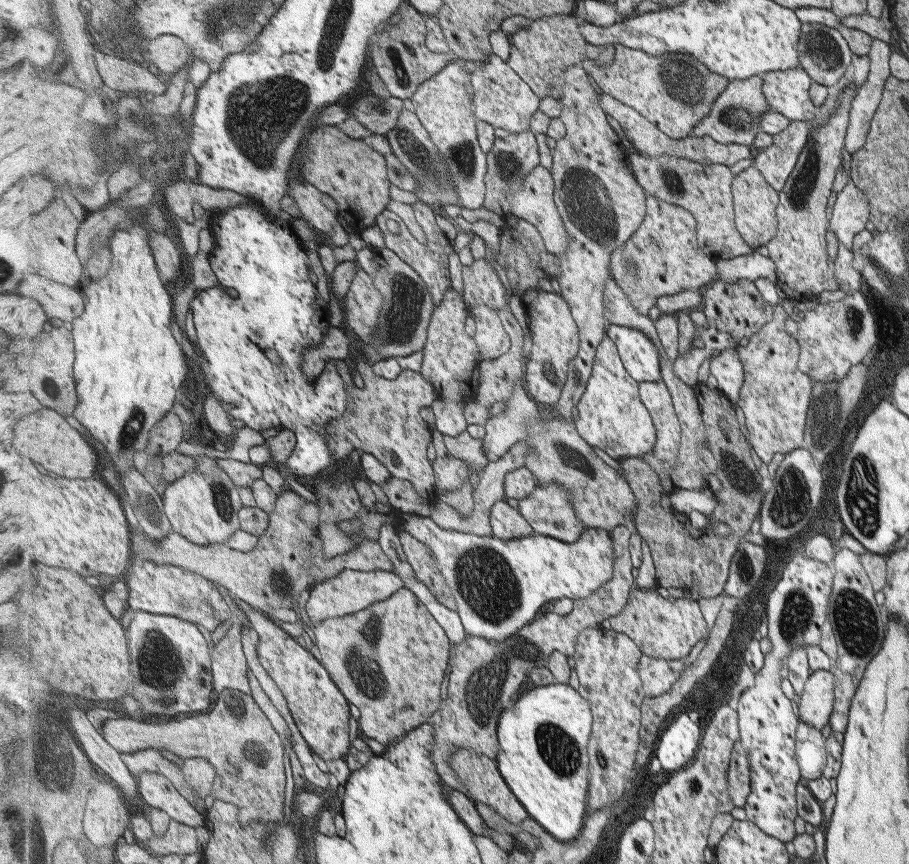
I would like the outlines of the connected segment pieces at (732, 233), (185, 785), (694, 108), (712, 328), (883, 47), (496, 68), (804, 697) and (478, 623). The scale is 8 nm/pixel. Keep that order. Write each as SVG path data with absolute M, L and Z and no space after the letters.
M632 153L631 165L637 182L644 188L647 196L655 195L665 202L675 205L684 206L689 214L696 220L696 235L698 236L698 245L707 249L709 254L715 255L717 259L729 259L735 256L751 254L753 249L745 244L741 235L735 228L733 218L733 203L731 194L731 183L734 174L731 173L728 166L723 164L703 164L663 154L663 156L646 156L643 154Z
M147 749L135 753L122 753L122 759L137 777L142 772L158 772L166 776L178 789L179 792L201 813L208 813L207 804L202 797L196 795L196 787L190 782L182 771L182 766L171 762L161 754L161 749Z
M616 44L615 62L610 65L599 65L595 60L587 60L583 63L583 68L597 82L602 92L637 109L657 128L662 129L665 134L675 139L687 138L689 126L695 126L695 122L699 122L699 118L709 112L709 106L713 105L716 98L729 85L729 80L711 73L703 64L695 61L691 54L668 52L661 56L655 56L644 50L635 50L623 44Z
M739 279L732 283L712 282L701 295L702 312L707 321L707 328L698 327L694 331L694 336L701 340L708 353L726 348L734 349L772 319L774 306L763 300L753 281Z
M873 38L869 52L865 54L869 58L867 78L857 88L856 96L850 102L845 138L845 149L849 154L853 154L866 143L869 123L880 103L883 87L890 77L887 66L889 55L887 43Z
M489 54L488 62L470 73L471 101L475 117L496 128L509 132L527 132L532 128L533 115L540 109L542 98L496 54Z
M813 670L807 677L799 697L799 705L795 705L798 720L817 730L821 730L828 723L833 704L833 685L836 682L832 670Z
M403 513L402 518L404 520L404 531L409 532L411 536L418 538L423 544L427 544L433 552L433 556L438 560L439 568L446 578L447 584L451 587L453 594L458 600L460 606L459 614L462 618L464 627L468 634L473 636L480 636L481 638L488 638L489 640L497 640L499 642L505 642L510 640L521 629L525 628L528 624L531 624L535 620L535 614L541 612L541 608L545 604L549 604L551 600L561 600L562 598L571 599L585 599L589 598L596 590L603 588L610 580L614 578L616 573L616 559L615 559L615 546L613 546L613 539L610 529L604 528L587 528L584 533L579 537L579 540L575 543L565 543L562 540L557 540L551 536L543 536L537 532L534 532L531 536L524 536L523 538L512 538L511 540L503 540L496 536L477 536L469 532L459 532L458 530L445 530L439 526L431 517L424 517L421 515L415 515L412 513Z

